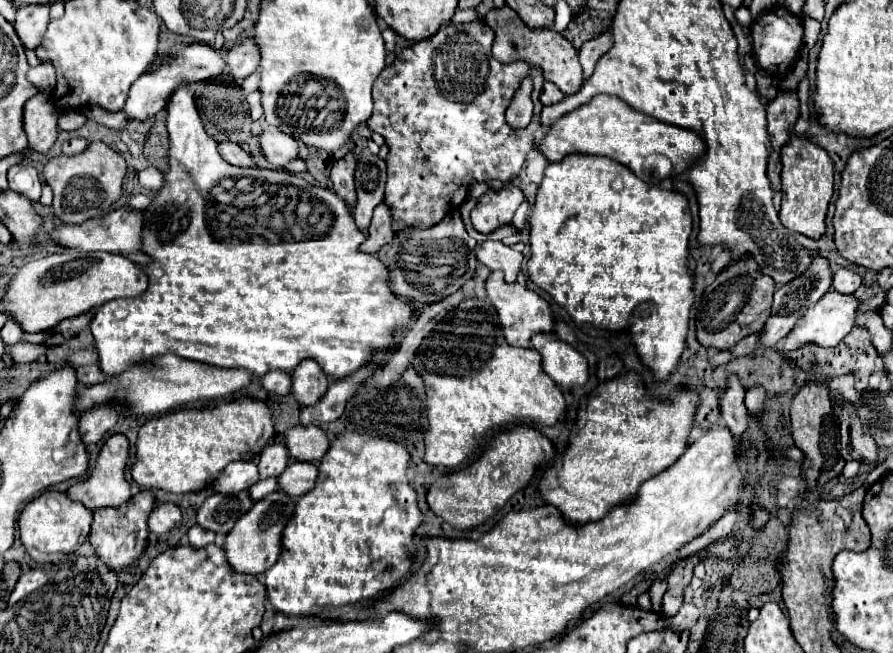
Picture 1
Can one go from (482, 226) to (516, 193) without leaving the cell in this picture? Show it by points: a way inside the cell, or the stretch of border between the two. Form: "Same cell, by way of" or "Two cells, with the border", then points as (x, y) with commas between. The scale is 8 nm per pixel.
Same cell, by way of (489, 227), (492, 217)

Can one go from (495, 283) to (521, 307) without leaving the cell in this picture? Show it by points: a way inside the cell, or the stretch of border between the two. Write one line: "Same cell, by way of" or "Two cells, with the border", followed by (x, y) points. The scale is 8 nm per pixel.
Same cell, by way of (506, 295)

